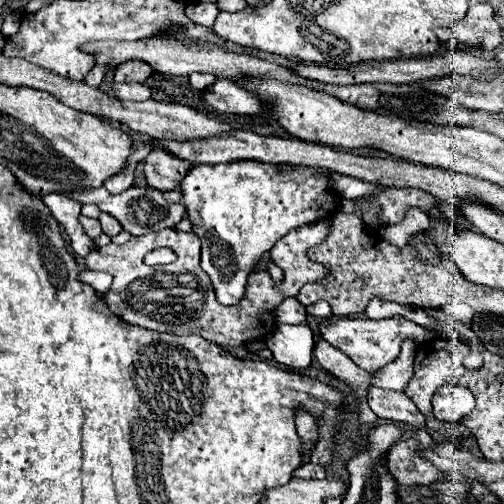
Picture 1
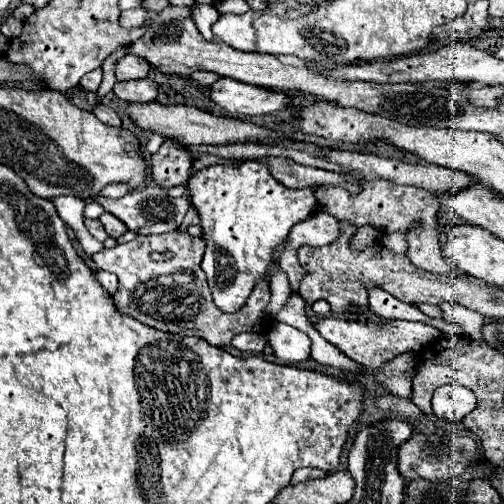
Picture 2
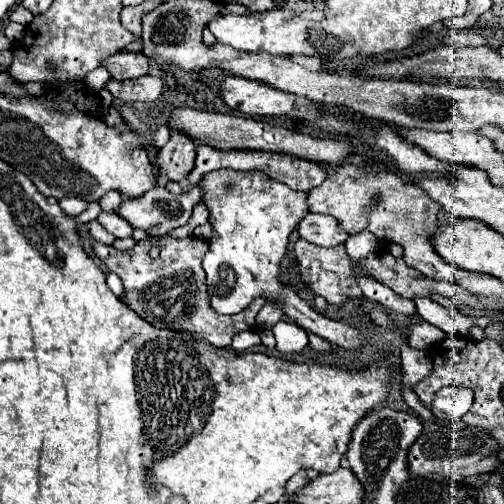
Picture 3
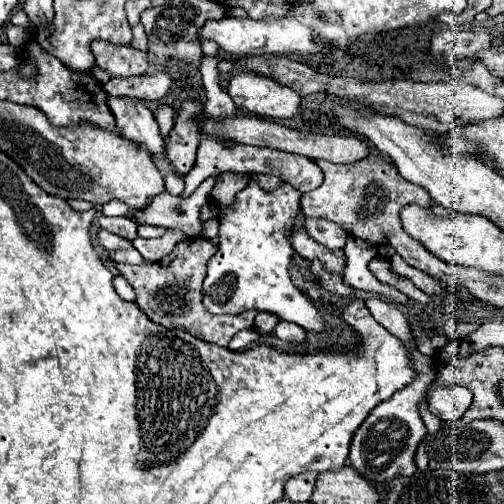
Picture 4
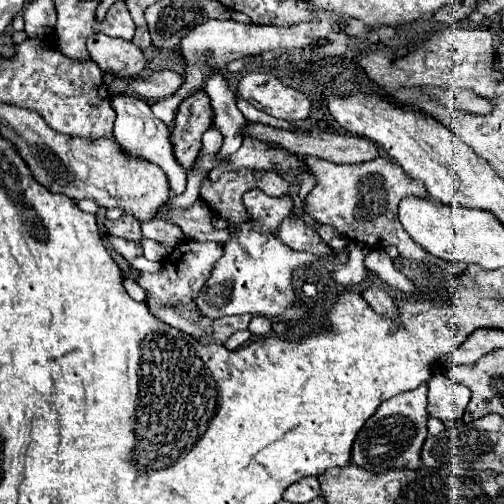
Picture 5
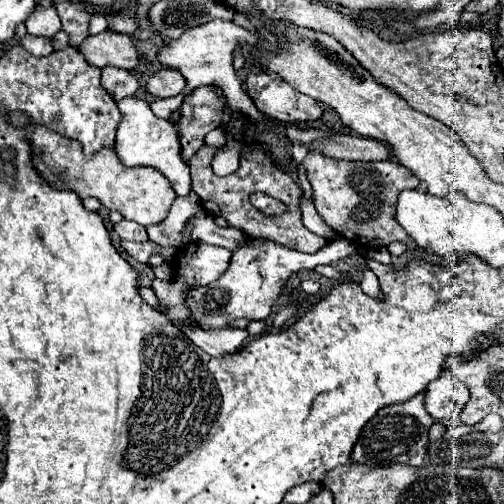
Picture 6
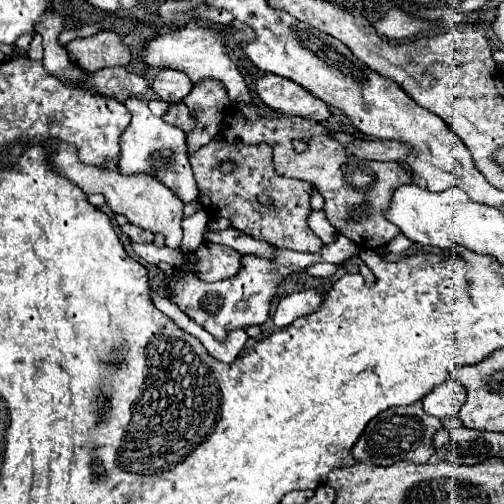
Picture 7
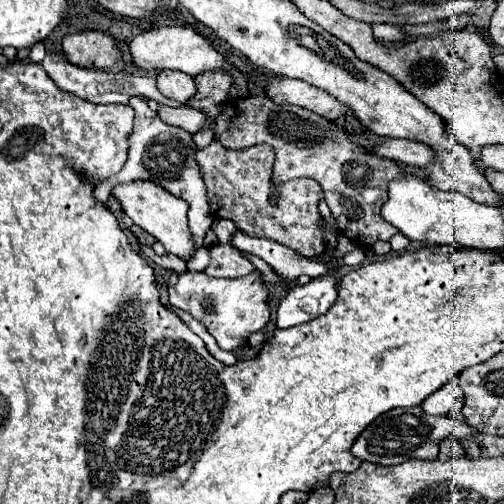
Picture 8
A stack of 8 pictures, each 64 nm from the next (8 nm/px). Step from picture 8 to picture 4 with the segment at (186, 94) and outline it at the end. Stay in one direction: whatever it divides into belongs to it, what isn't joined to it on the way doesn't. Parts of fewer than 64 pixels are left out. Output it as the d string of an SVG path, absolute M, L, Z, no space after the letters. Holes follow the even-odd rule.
M158 72L154 76L110 78L110 82L106 82L102 88L108 96L156 102L168 94L170 86L172 86L172 76L166 72Z

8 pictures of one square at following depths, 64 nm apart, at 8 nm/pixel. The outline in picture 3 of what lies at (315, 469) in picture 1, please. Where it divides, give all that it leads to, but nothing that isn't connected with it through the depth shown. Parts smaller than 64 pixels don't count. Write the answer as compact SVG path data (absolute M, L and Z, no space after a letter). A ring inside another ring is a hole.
M300 470L296 476L292 476L292 480L288 480L288 486L286 486L286 494L292 496L294 492L298 492L304 484L308 484L308 480L316 478L318 472L316 470Z

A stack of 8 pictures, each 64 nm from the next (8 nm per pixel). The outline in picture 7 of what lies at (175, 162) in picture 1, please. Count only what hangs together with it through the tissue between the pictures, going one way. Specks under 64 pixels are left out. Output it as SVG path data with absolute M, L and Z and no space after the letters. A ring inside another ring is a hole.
M204 80L196 84L188 98L184 98L184 104L196 118L196 126L186 134L190 156L218 134L230 104L228 94L224 92L224 88L220 88L220 84L216 84L216 80Z

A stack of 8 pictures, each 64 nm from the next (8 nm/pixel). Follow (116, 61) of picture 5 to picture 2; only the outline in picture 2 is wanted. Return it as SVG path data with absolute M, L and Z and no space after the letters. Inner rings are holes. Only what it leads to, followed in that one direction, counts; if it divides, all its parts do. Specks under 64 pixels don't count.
M124 56L116 62L116 80L142 80L148 76L150 64L146 60L140 60L140 56Z

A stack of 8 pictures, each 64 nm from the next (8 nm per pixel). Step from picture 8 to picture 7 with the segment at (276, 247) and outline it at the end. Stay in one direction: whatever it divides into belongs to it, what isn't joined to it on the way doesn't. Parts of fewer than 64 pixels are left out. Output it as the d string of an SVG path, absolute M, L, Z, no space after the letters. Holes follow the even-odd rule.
M206 228L204 230L204 242L224 244L224 246L230 246L232 250L236 250L240 254L258 254L262 258L272 258L272 252L274 252L272 244L266 244L262 240L254 240L236 228L226 228L226 230ZM316 264L312 268L306 268L306 272L312 274L312 276L318 276L318 278L328 278L328 276L334 276L336 266L332 266L332 264Z

